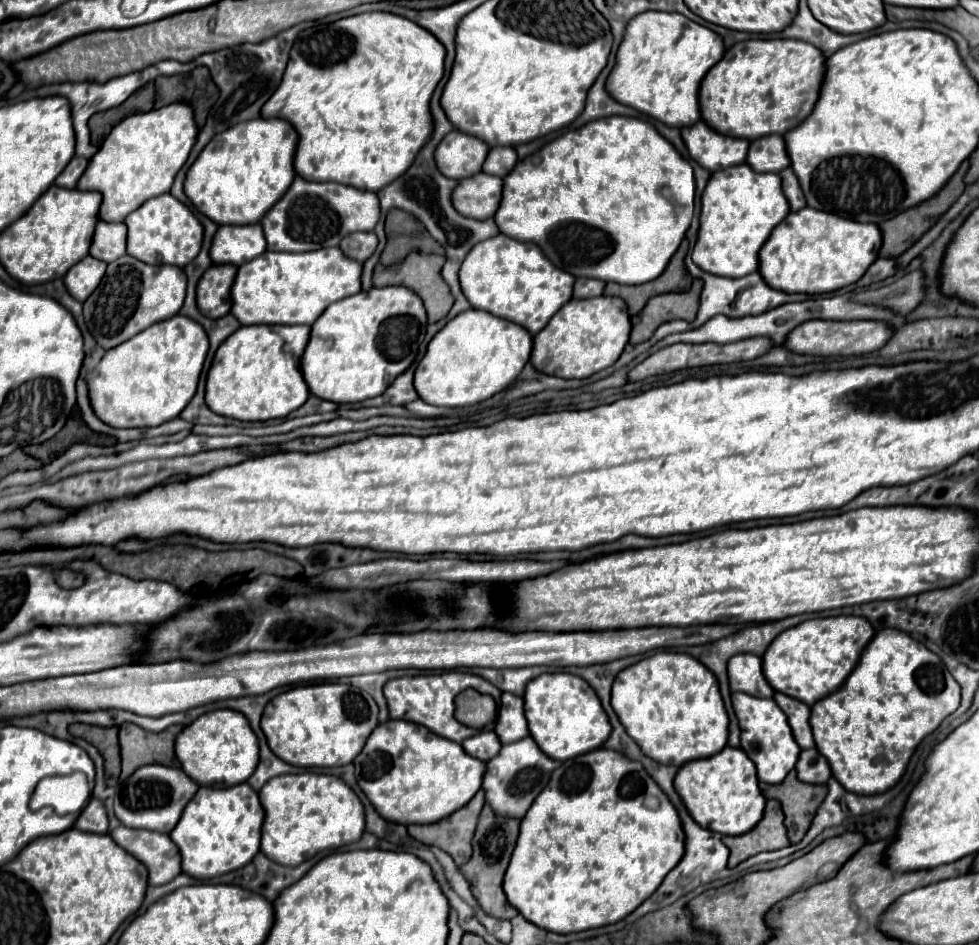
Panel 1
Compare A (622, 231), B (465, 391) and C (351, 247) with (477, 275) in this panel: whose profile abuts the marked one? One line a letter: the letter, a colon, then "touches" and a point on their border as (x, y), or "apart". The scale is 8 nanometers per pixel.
A: touches (541, 251)
B: touches (504, 318)
C: apart

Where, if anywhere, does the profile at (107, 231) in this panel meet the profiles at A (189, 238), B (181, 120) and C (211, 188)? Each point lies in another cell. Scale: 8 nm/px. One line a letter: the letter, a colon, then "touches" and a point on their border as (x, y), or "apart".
A: touches (126, 236)
B: touches (110, 221)
C: apart

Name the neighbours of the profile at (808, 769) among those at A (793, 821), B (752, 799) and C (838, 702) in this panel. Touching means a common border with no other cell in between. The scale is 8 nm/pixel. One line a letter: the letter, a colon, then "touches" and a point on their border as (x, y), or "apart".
A: touches (807, 782)
B: apart
C: touches (825, 759)

